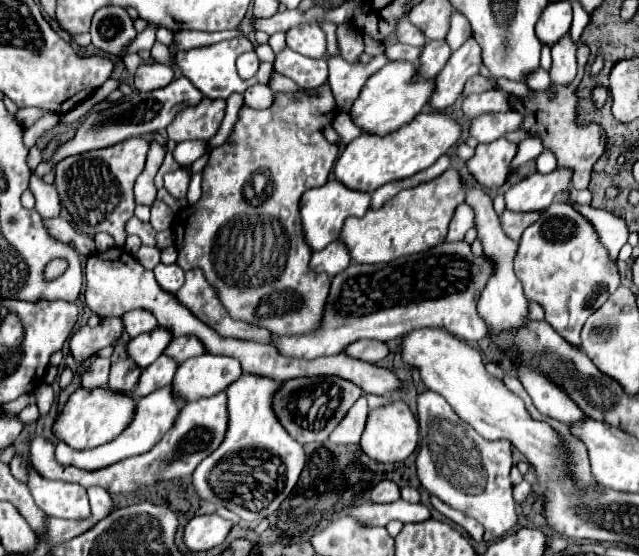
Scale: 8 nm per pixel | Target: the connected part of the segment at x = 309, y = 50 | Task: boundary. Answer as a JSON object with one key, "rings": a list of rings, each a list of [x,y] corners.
{"rings":[[[299,24],[287,32],[287,46],[307,58],[323,58],[327,40],[319,24]]]}

